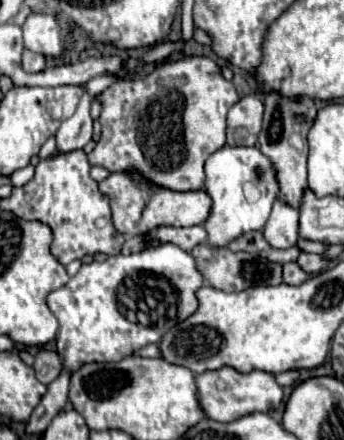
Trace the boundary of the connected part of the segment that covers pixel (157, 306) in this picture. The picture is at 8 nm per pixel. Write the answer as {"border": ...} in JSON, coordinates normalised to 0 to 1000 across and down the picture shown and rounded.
{"border":[[[509,555],[241,600],[189,650],[137,677],[148,709],[172,727],[166,800],[183,814],[183,836],[218,845],[253,823],[346,823],[427,782],[462,777],[485,750],[573,705],[567,664],[590,641],[596,632],[573,614],[567,586]]]}

